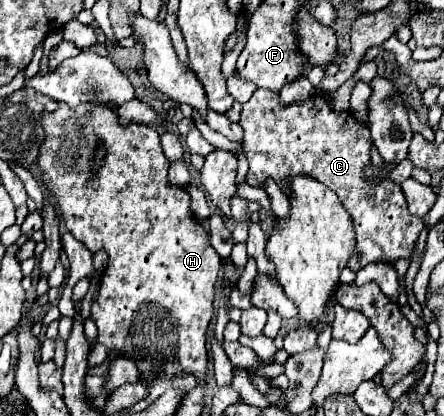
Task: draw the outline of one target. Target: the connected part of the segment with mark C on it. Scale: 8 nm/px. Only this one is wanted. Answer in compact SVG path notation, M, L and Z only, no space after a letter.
M258 88L254 92L254 96L242 106L240 126L244 128L242 148L248 158L246 184L262 186L266 178L274 178L278 184L284 184L284 178L288 178L288 176L306 174L306 176L320 180L326 188L336 192L342 206L350 212L352 222L354 222L354 230L356 230L356 250L348 260L350 270L358 272L360 268L364 268L370 262L380 262L380 260L394 260L396 262L400 258L410 258L412 248L424 228L424 222L422 222L422 218L416 218L408 212L406 198L404 198L400 184L396 184L392 180L384 180L384 182L372 186L372 184L364 182L364 178L360 178L360 170L366 164L370 164L372 138L370 138L370 130L366 124L356 122L356 118L352 118L352 114L348 114L348 112L342 112L342 114L332 112L328 98L322 94L312 94L302 104L282 106L278 102L276 92Z

